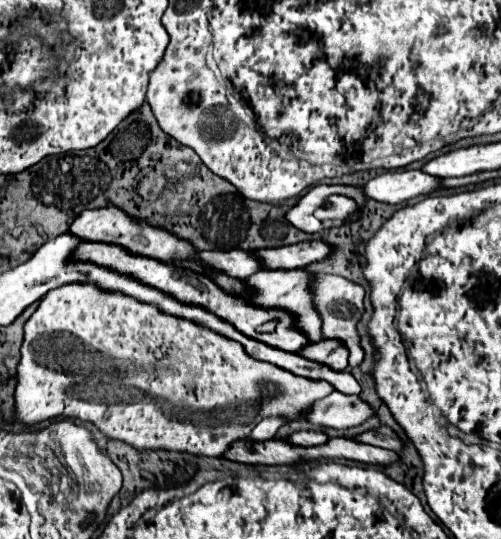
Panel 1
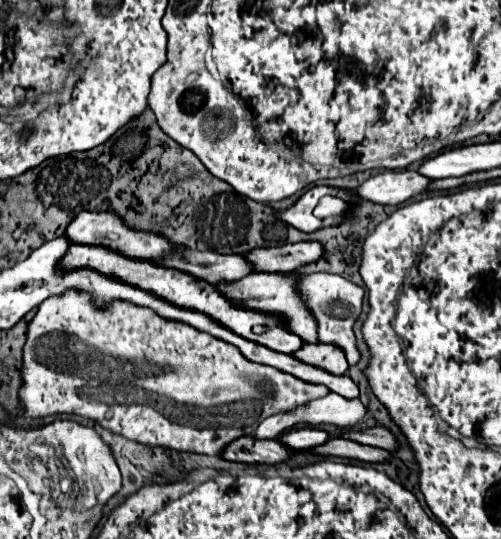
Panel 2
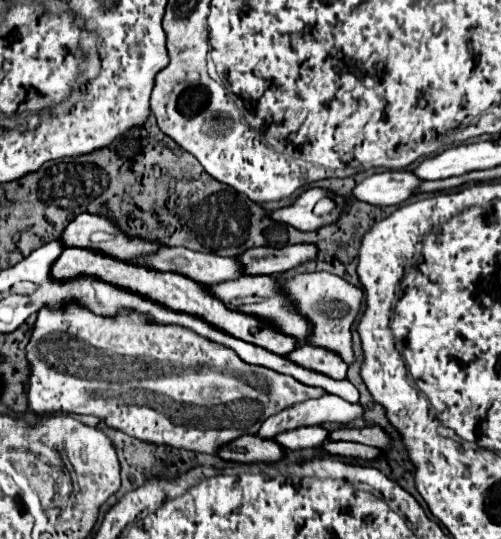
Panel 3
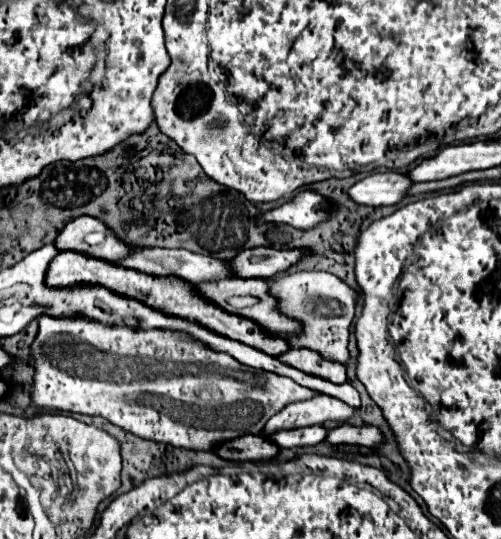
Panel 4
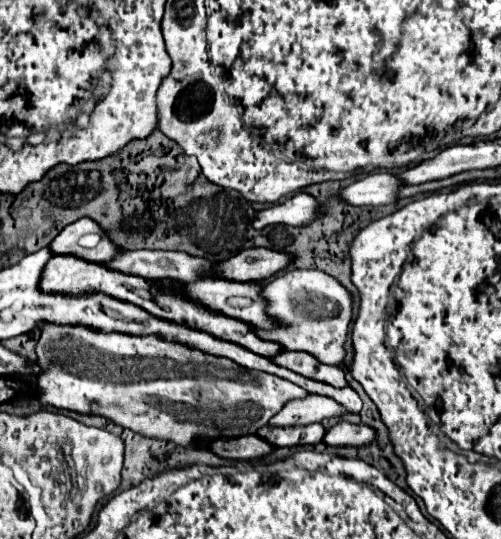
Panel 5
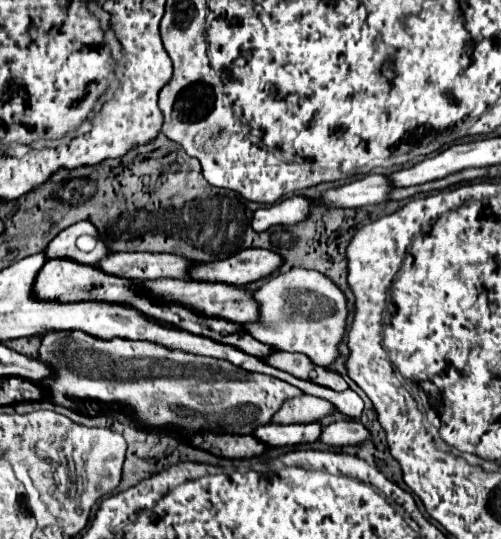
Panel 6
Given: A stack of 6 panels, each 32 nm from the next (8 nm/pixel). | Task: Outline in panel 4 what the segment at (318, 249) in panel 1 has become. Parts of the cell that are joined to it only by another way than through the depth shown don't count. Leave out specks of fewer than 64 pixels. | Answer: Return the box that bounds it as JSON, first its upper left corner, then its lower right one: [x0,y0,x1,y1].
[232,248,306,278]

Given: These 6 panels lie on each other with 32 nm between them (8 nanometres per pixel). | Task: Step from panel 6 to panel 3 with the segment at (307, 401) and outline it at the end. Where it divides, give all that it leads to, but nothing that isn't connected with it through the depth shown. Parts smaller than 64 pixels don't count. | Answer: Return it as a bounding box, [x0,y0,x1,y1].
[258,394,364,438]

